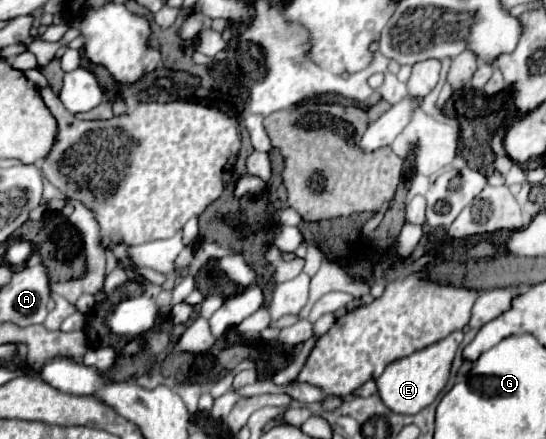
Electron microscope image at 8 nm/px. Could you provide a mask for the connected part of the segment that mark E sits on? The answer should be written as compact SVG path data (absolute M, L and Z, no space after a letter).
M453 331L449 337L437 341L421 351L415 351L413 355L409 355L405 359L399 359L399 361L393 361L391 365L387 365L383 375L377 379L377 389L379 389L383 403L393 413L401 413L401 415L415 415L421 409L425 409L427 405L431 405L435 401L435 397L443 391L443 387L447 385L447 379L451 373L451 363L455 359L455 353L457 353L461 341L463 341L463 331Z

